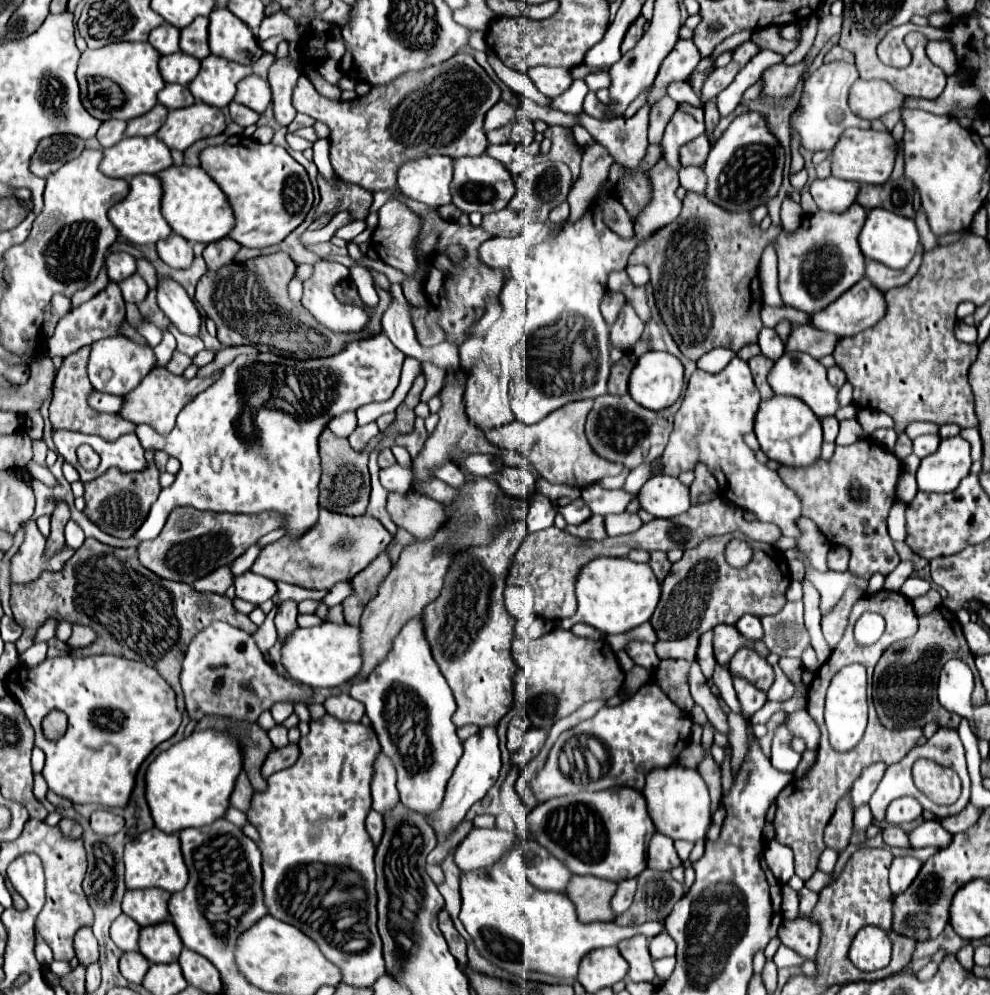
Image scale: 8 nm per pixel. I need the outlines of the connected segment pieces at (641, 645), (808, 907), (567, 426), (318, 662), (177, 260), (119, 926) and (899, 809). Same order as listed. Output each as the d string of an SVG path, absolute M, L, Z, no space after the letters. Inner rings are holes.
M630 642L626 646L626 652L638 666L646 668L650 674L654 674L652 670L656 670L658 664L660 664L660 658L656 658L654 646L648 644L648 642Z
M802 888L802 890L798 892L798 896L800 896L800 910L798 910L798 918L810 918L810 914L812 914L812 910L814 910L816 902L818 902L818 894L810 892L808 888Z
M590 398L580 402L570 402L568 406L562 406L560 410L548 414L548 418L540 420L538 424L528 426L522 422L508 422L504 426L488 428L486 434L492 444L506 450L516 450L522 456L526 456L532 462L532 466L538 470L538 474L548 482L586 488L588 484L594 484L604 476L618 476L624 468L620 464L600 458L596 452L590 450L588 440L584 436L584 422L592 404L594 400Z
M322 622L312 628L298 628L282 646L282 664L292 678L312 688L336 688L358 676L362 670L360 628L350 624Z
M172 234L156 244L158 256L172 268L188 268L194 262L194 248L186 238Z
M120 914L110 928L110 936L114 940L114 944L124 950L124 952L132 952L138 950L138 936L140 936L140 926L136 920L132 920L126 914Z
M898 798L898 800L890 802L890 806L886 810L886 822L896 824L896 826L914 822L920 816L922 816L922 806L914 798Z

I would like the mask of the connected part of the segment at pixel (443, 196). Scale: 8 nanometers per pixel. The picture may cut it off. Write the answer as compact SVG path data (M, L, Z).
M424 156L398 170L398 186L404 196L438 208L452 200L452 176L454 160L450 156Z

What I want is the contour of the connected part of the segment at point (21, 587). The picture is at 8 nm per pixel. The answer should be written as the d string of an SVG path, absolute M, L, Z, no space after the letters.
M86 538L86 542L76 550L76 556L68 560L60 572L44 572L34 582L12 584L10 606L16 622L24 630L16 642L18 654L32 646L38 628L48 618L92 626L100 634L100 642L78 650L80 656L116 654L150 664L174 688L180 712L184 712L180 670L184 650L188 650L190 640L216 620L236 626L248 634L258 630L246 614L234 610L228 596L200 594L188 584L164 582L140 566L136 548L114 548L98 542L96 538Z

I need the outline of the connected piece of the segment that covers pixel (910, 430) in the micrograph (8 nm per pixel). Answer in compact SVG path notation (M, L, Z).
M910 422L904 432L906 432L910 438L916 438L916 436L920 436L920 434L926 434L926 432L938 434L938 432L936 432L936 424L928 424L928 422Z

